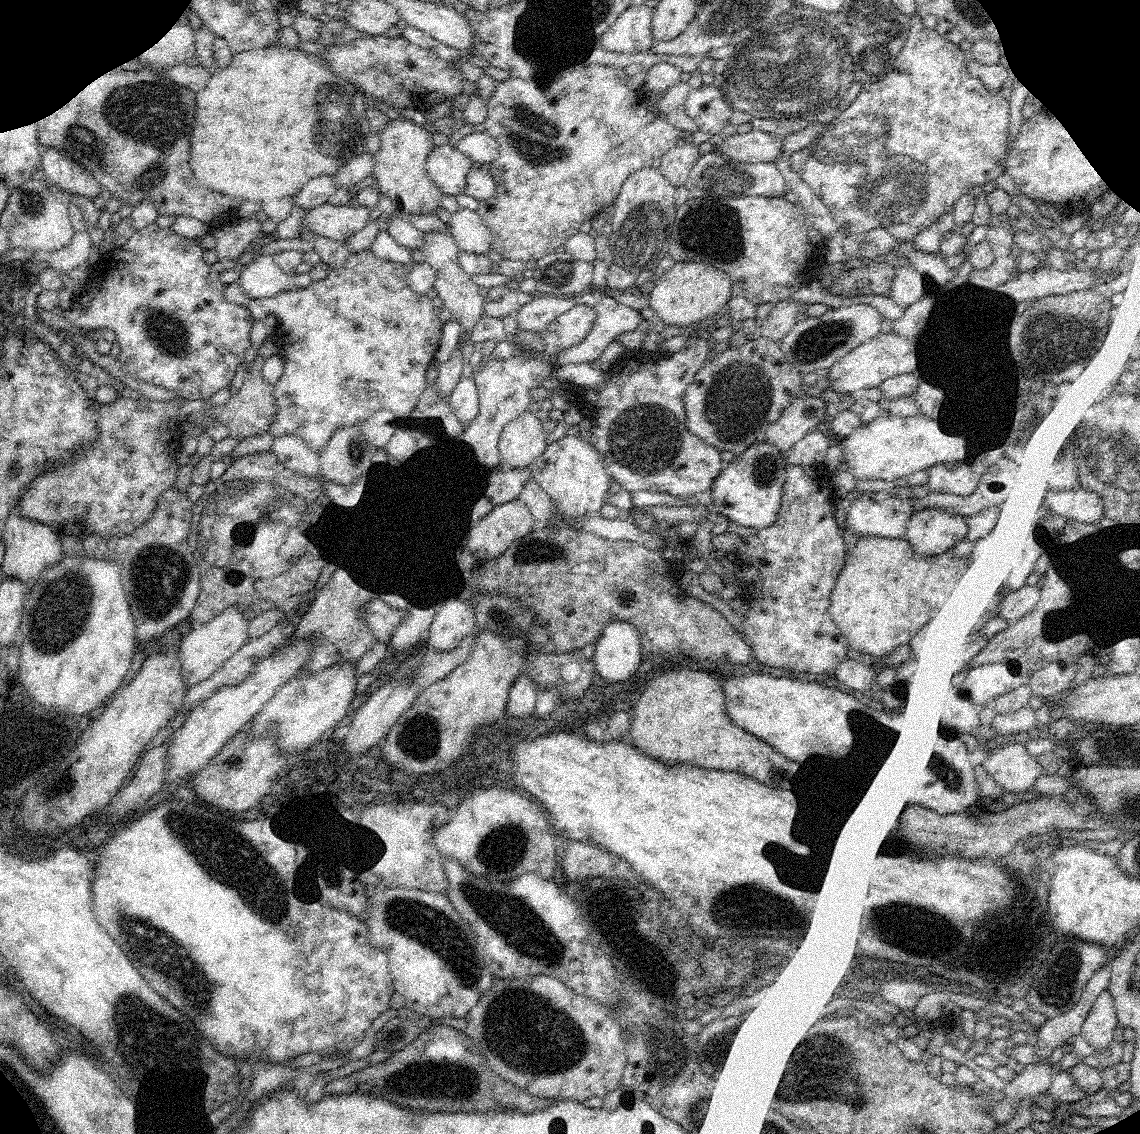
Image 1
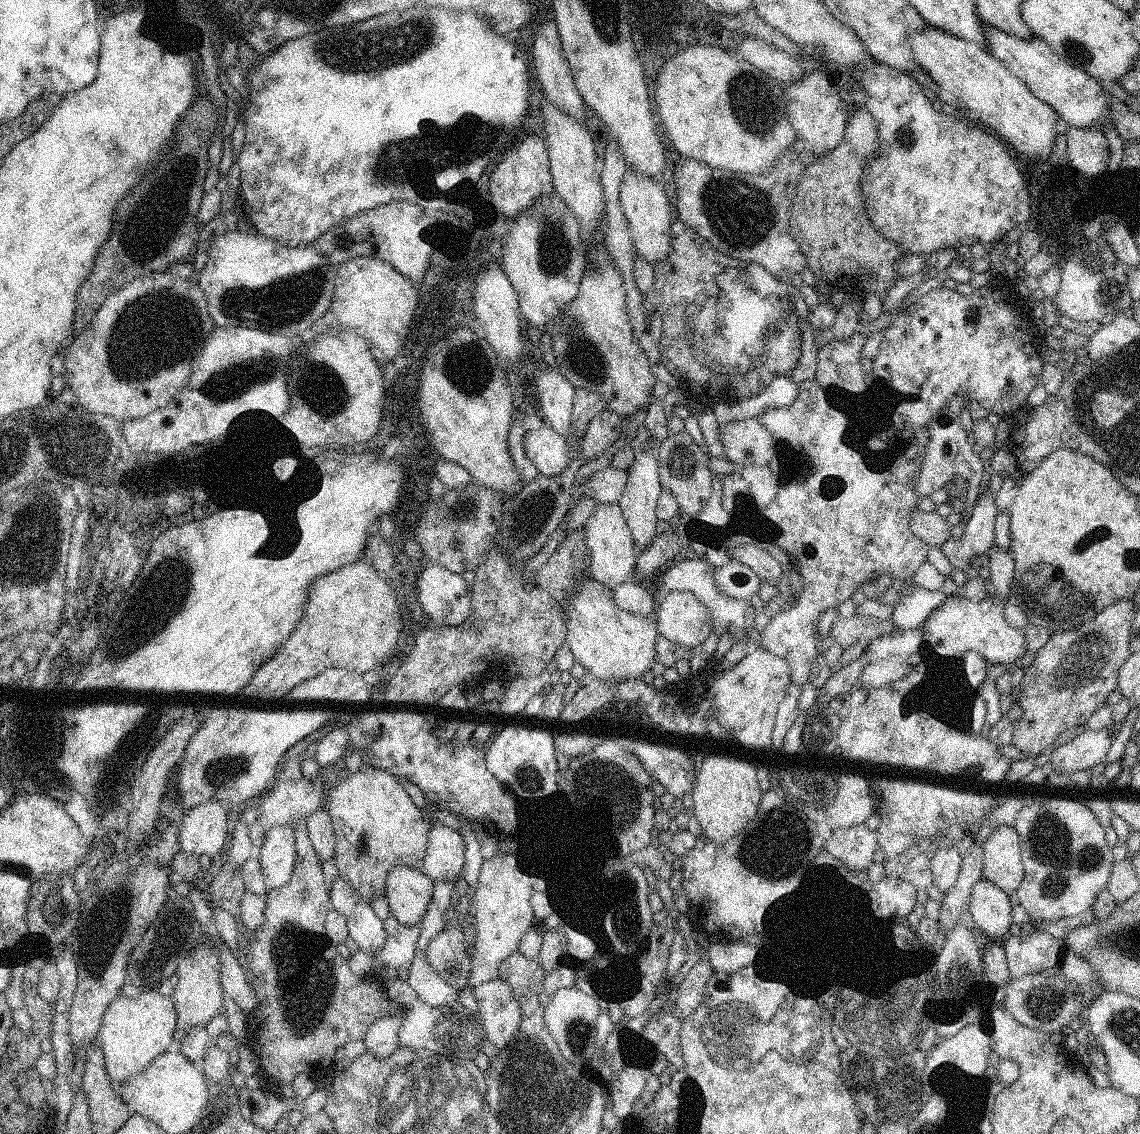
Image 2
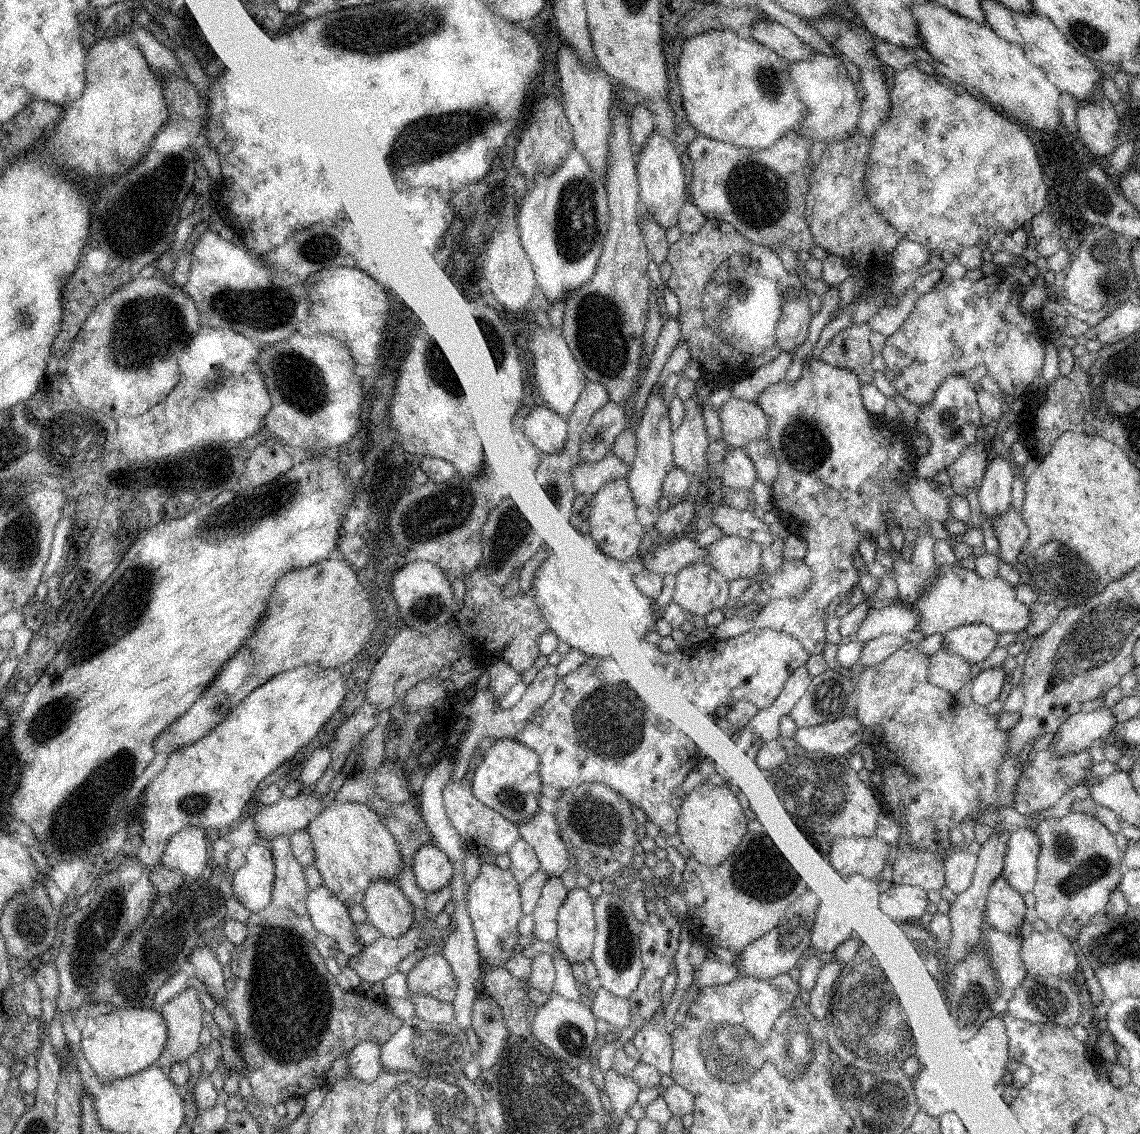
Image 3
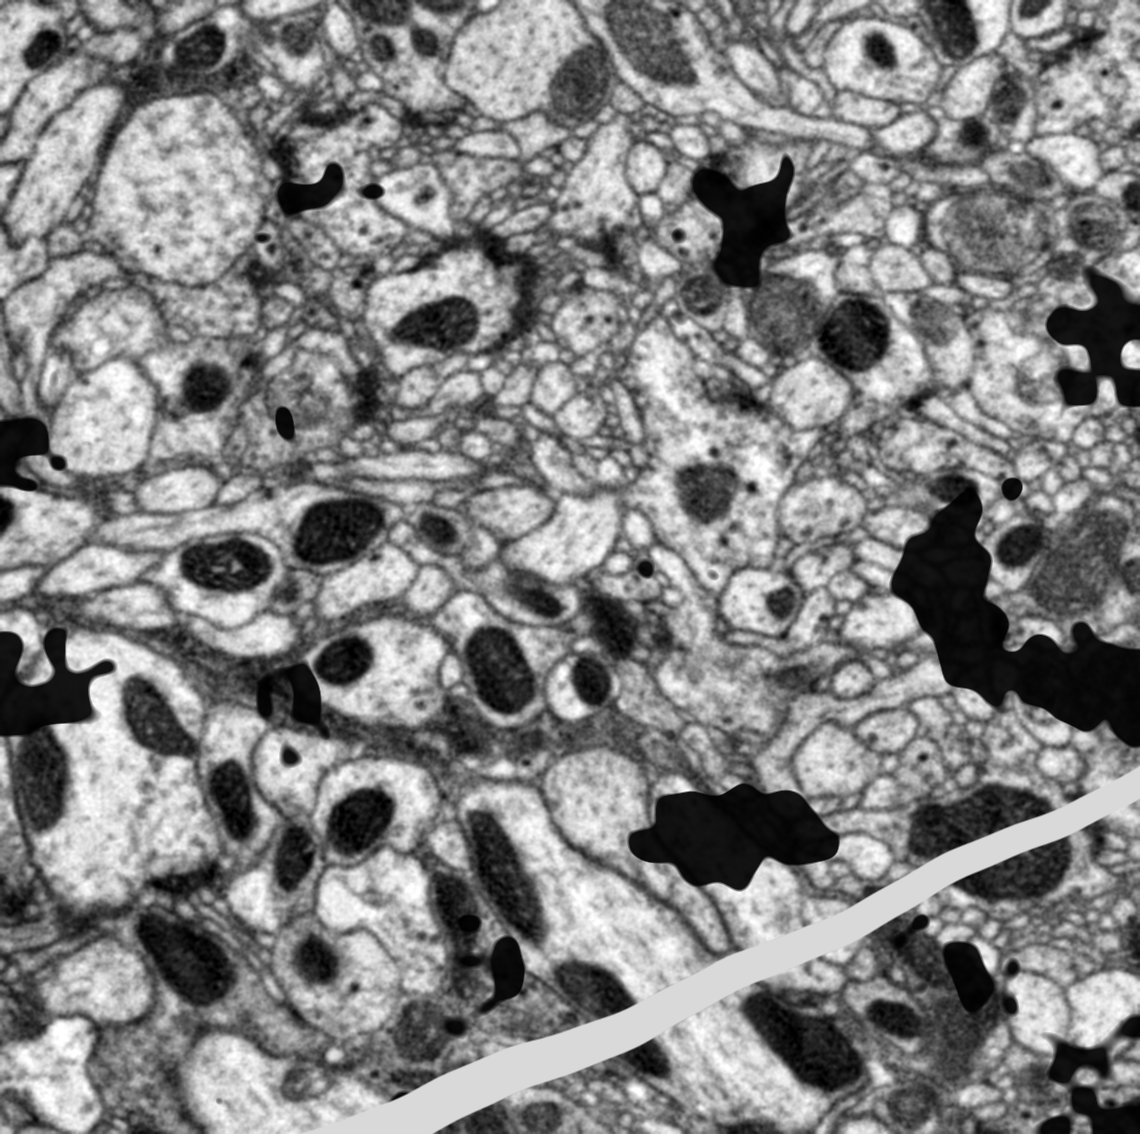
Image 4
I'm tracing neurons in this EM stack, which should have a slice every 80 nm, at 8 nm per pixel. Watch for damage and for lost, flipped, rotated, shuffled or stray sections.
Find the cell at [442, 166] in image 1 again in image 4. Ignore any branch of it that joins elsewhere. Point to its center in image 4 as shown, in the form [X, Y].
[646, 166]

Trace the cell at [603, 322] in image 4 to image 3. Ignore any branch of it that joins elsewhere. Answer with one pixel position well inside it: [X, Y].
[794, 577]

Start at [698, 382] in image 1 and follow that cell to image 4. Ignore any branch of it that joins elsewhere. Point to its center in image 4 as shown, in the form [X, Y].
[821, 508]

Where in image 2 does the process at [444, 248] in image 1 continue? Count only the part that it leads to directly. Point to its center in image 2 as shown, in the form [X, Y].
[846, 632]

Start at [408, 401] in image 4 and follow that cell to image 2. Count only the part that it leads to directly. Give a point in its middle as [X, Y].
[748, 443]

